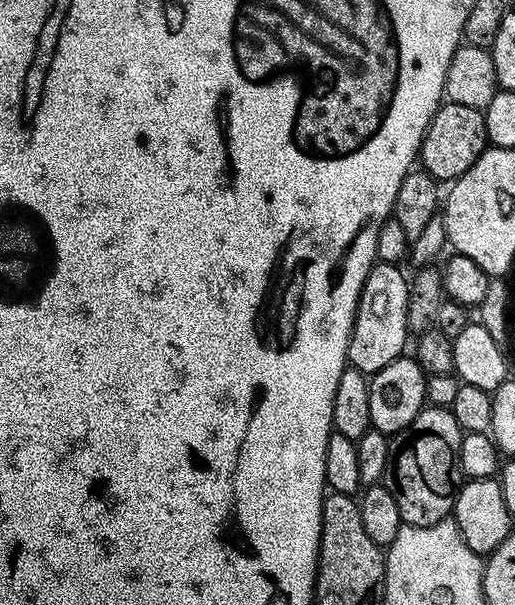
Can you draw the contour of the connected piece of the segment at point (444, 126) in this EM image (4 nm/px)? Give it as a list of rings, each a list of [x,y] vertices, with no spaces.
[[[444,101],[425,132],[418,161],[422,169],[432,178],[447,184],[460,178],[482,156],[488,146],[483,111],[477,108],[465,108],[465,104]]]

